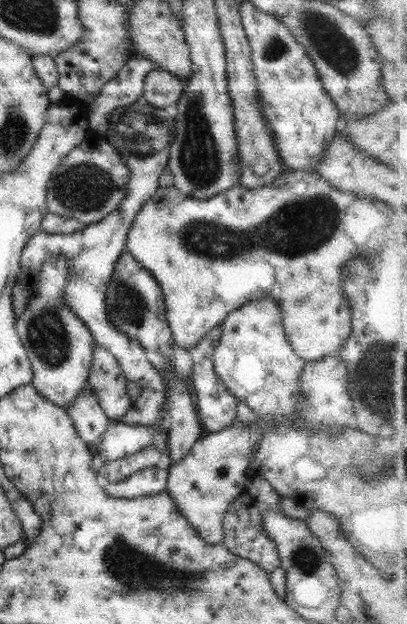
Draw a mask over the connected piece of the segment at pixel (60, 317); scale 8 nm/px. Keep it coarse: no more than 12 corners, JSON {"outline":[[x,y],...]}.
{"outline":[[41,264],[16,318],[32,383],[61,408],[83,392],[96,341],[63,302],[73,266]]}

